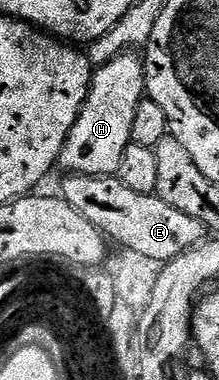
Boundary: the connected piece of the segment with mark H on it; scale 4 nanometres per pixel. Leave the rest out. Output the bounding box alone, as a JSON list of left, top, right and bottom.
[58,52,147,178]

